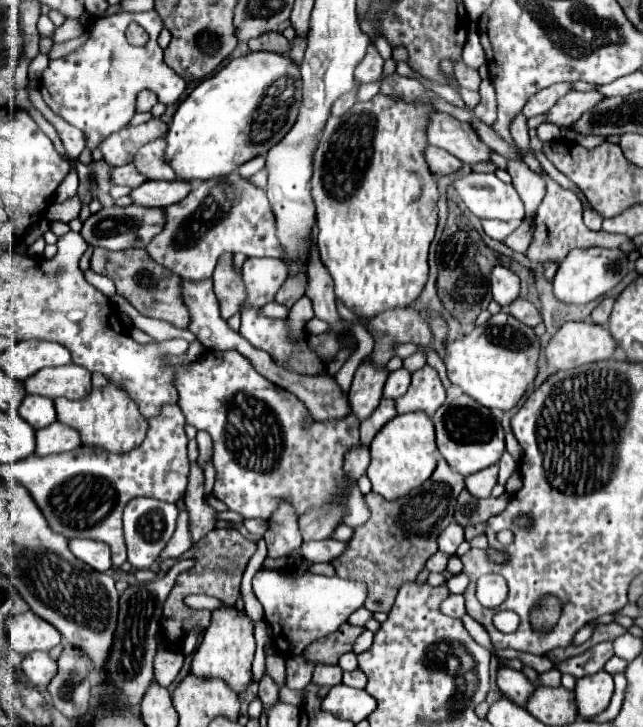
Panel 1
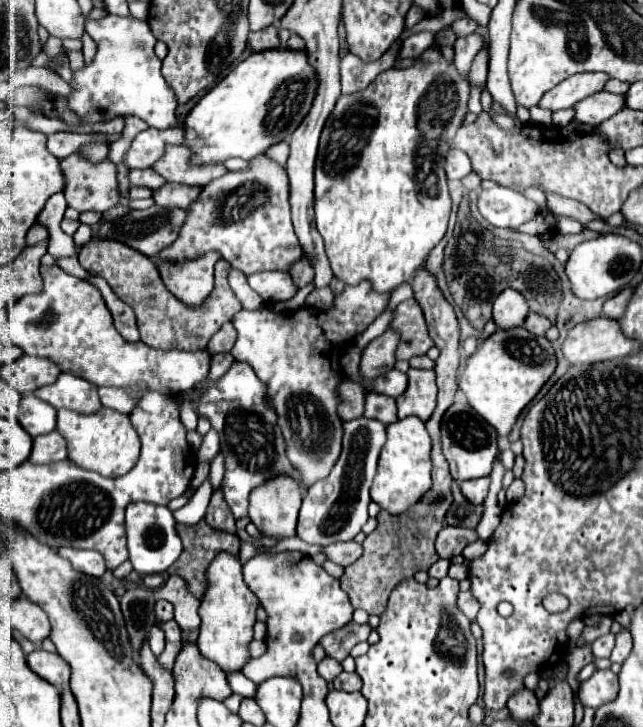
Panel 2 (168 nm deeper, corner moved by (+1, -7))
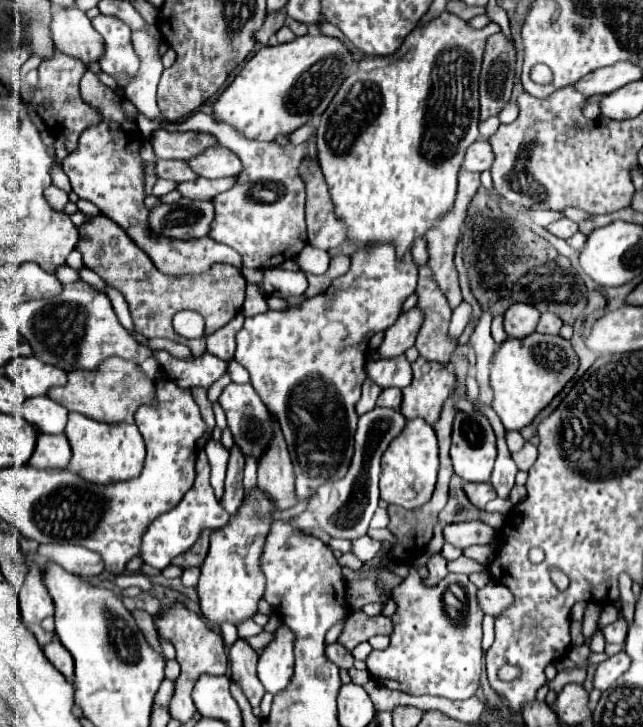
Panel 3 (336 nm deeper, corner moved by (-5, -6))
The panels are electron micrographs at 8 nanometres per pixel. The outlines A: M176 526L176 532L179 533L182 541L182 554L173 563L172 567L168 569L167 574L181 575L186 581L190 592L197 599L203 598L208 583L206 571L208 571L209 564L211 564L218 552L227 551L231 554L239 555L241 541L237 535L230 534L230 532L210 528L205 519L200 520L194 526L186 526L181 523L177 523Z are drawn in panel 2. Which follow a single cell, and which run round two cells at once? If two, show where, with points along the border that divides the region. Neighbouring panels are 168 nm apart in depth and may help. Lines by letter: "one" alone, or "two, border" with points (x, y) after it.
A: one

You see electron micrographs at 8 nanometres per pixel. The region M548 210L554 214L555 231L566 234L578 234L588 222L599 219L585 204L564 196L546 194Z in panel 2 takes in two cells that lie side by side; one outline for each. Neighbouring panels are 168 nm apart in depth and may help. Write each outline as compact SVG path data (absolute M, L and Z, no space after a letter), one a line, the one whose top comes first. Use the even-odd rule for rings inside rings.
M546 194L546 197L548 210L551 210L551 213L556 216L573 218L573 220L577 220L584 227L587 226L588 222L595 220L595 218L600 218L594 212L591 212L582 202L553 194Z
M554 215L555 221L555 231L566 234L578 234L579 232L584 230L584 226L582 226L577 220L573 220L573 218L566 218L563 216Z

